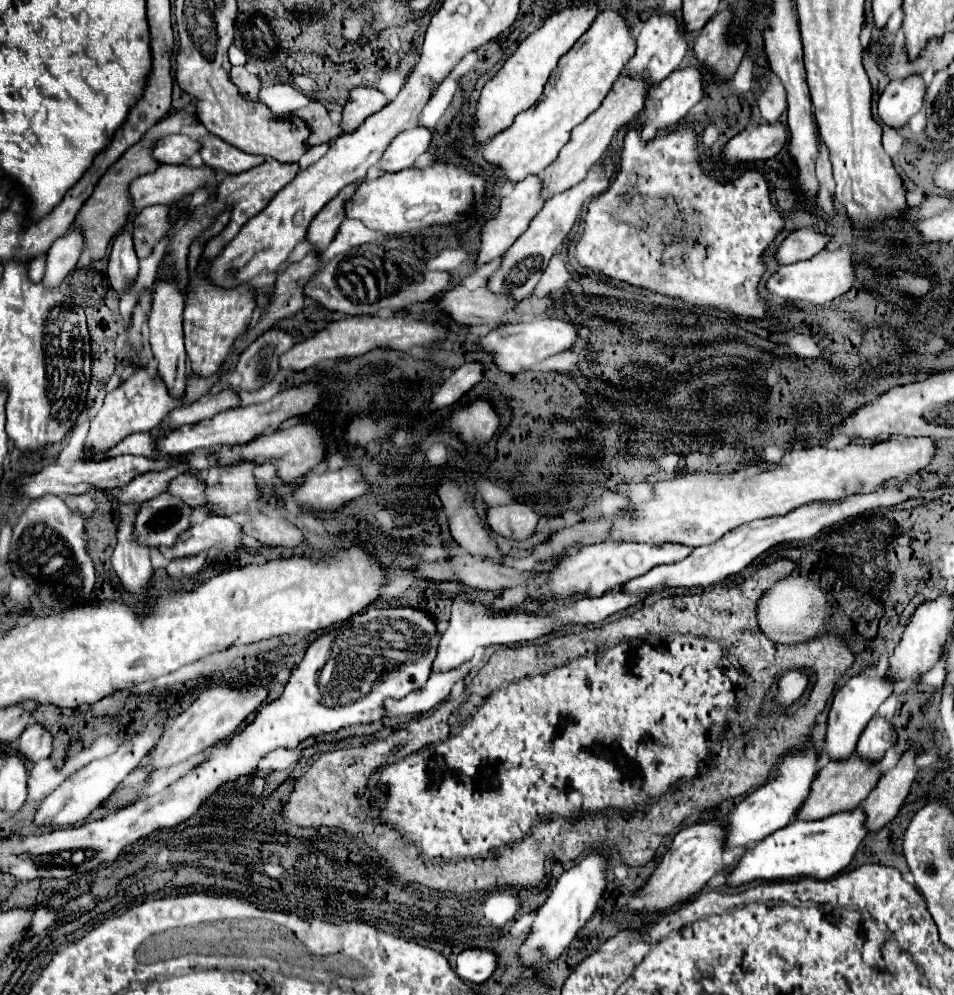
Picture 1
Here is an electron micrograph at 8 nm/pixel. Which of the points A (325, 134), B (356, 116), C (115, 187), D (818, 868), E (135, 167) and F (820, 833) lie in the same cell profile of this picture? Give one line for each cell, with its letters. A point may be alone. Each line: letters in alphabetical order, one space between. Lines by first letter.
A
B
C E
D F

